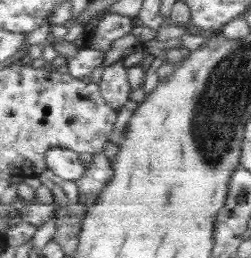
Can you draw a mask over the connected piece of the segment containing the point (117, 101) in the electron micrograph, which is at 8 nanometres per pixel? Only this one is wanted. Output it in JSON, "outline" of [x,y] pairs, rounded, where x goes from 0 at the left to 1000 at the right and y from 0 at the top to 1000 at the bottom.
{"outline":[[[486,229],[414,260],[394,333],[414,391],[462,426],[518,391],[522,322]]]}

